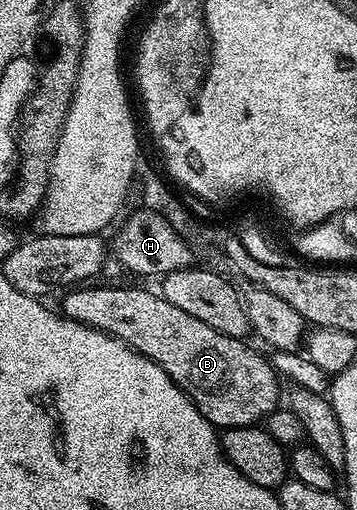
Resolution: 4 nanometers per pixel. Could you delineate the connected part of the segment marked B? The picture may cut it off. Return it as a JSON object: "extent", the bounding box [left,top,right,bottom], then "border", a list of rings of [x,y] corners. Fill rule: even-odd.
{"extent":[62,287,279,430],"border":[[[75,287],[64,292],[62,316],[82,325],[90,325],[103,333],[124,341],[130,349],[137,350],[153,363],[157,363],[179,386],[182,392],[190,397],[198,407],[199,413],[213,426],[220,430],[236,429],[242,425],[256,425],[266,420],[268,414],[278,408],[279,385],[278,373],[272,367],[270,360],[255,349],[250,349],[246,340],[230,337],[209,323],[201,323],[201,319],[193,319],[186,311],[173,307],[158,292],[150,293],[147,289],[85,289]]]}

